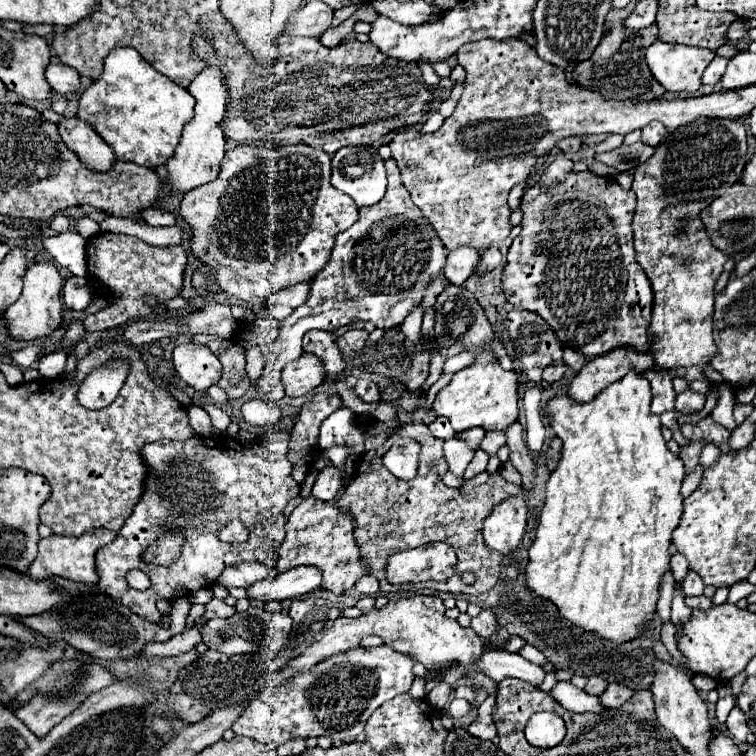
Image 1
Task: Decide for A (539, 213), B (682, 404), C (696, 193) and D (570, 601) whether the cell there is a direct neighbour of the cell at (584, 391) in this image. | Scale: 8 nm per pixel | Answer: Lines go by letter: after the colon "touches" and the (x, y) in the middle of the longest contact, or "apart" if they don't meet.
A: touches (620, 347)
B: apart
C: touches (653, 359)
D: touches (602, 390)

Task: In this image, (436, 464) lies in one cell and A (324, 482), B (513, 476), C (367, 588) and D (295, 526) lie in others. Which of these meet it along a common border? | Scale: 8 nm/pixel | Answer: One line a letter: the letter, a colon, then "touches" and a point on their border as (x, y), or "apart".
A: touches (339, 493)
B: touches (508, 480)
C: touches (376, 579)
D: touches (354, 537)

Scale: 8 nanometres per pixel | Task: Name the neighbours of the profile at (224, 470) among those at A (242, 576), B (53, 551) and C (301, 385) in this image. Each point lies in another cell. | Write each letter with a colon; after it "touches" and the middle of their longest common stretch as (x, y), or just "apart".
A: touches (234, 564)
B: touches (94, 559)
C: apart

